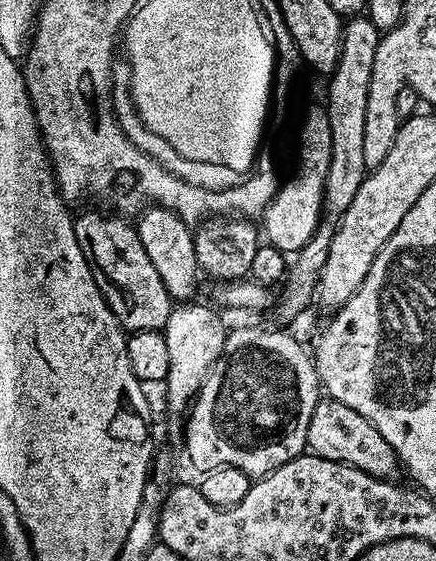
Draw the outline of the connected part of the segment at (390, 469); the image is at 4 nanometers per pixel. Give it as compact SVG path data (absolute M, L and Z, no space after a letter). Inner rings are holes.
M325 396L315 404L315 412L311 412L311 424L307 424L307 446L312 453L327 460L342 462L348 466L359 468L373 478L389 480L399 470L397 454L383 440L379 428L371 424L355 408L347 408L347 404L339 404L339 400Z

